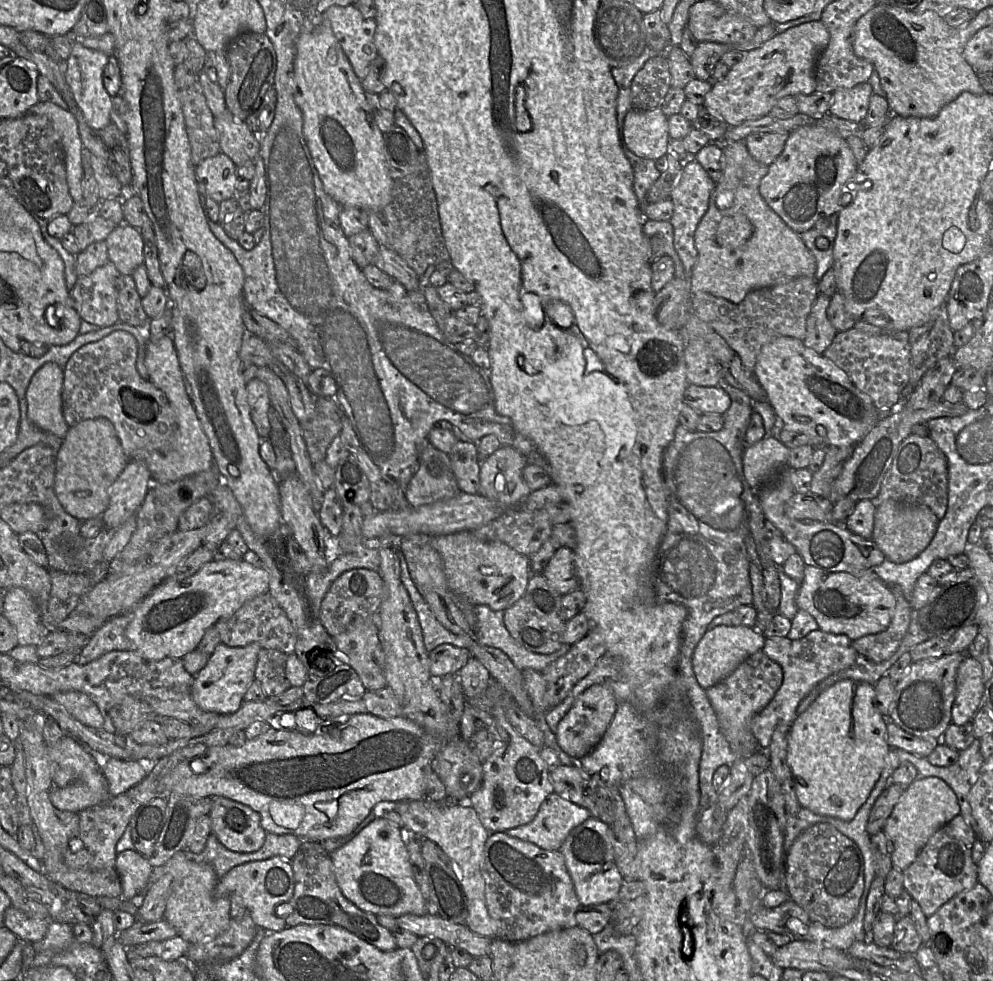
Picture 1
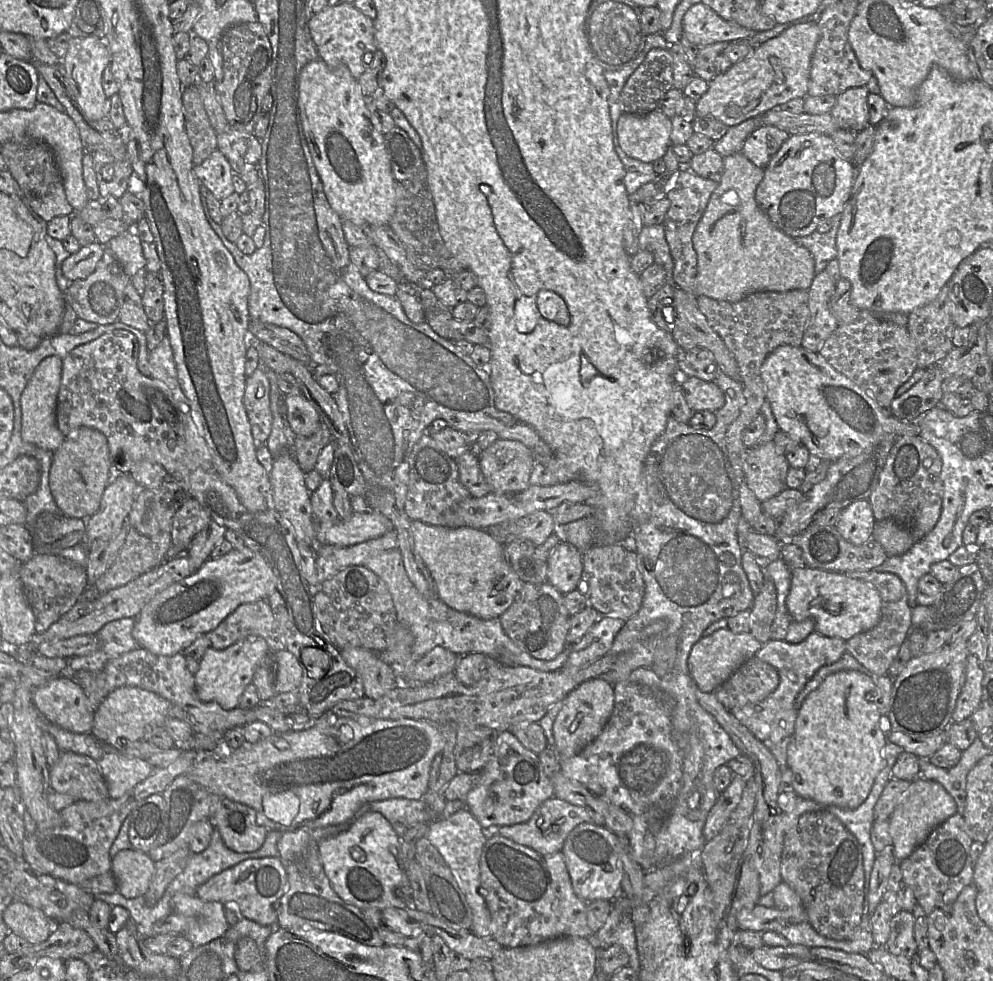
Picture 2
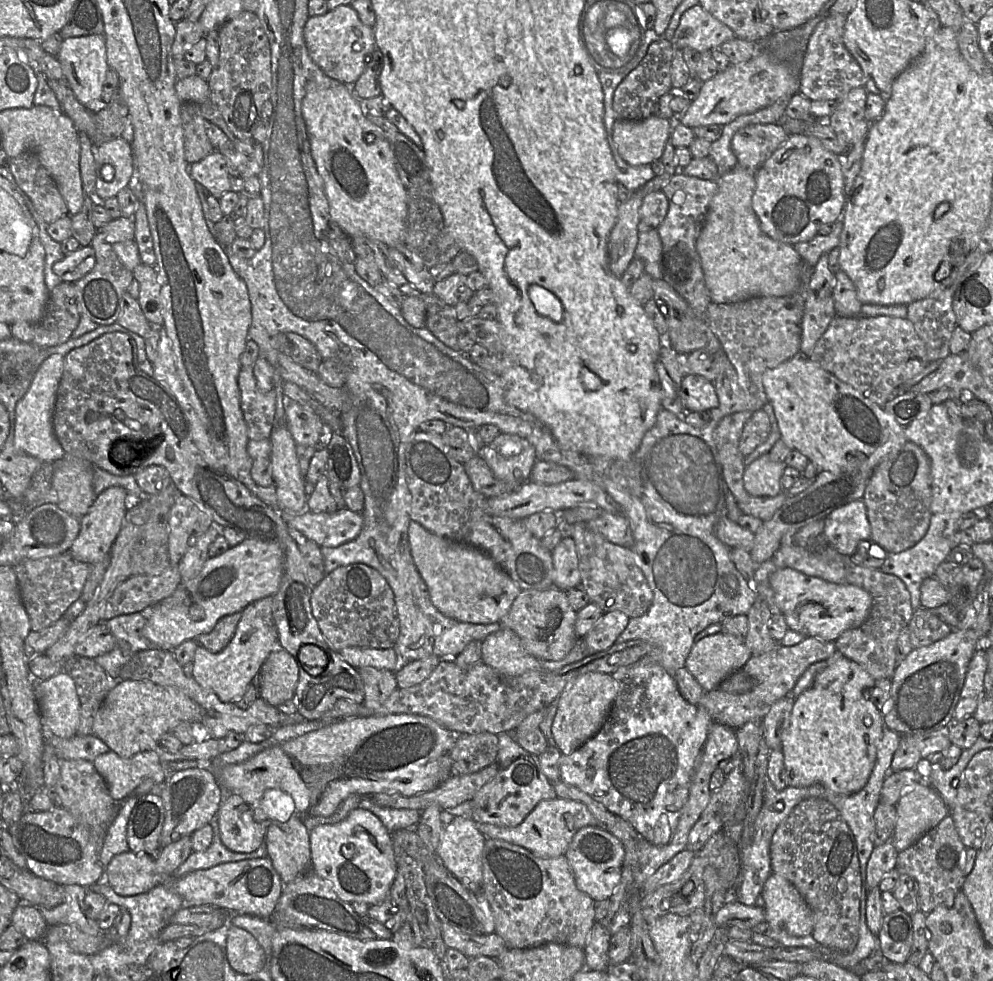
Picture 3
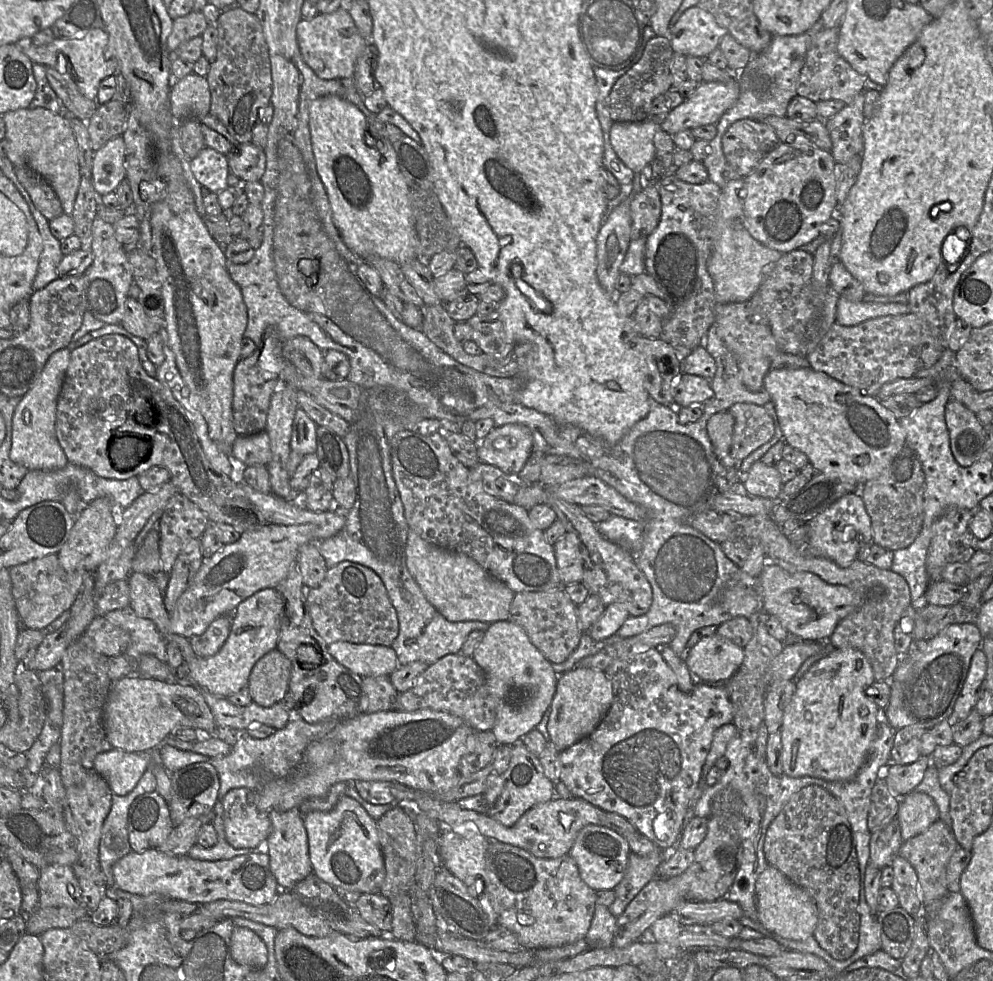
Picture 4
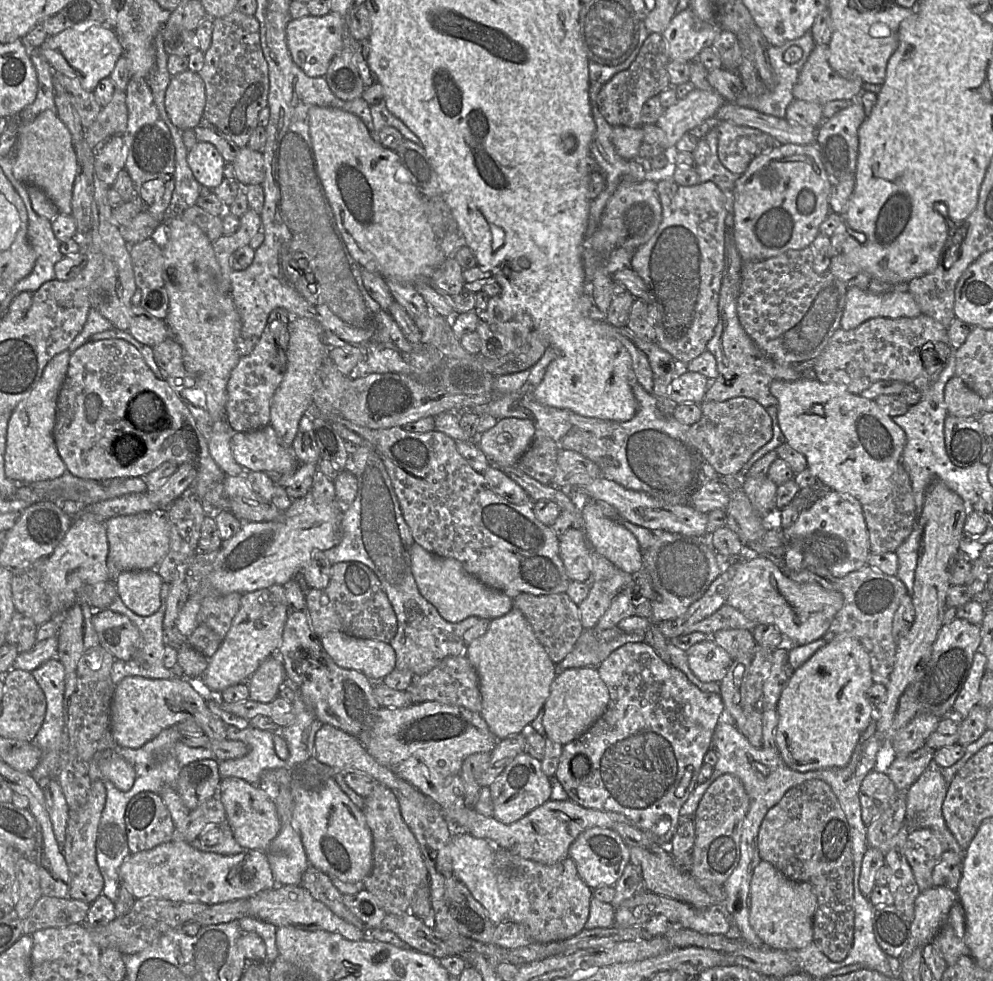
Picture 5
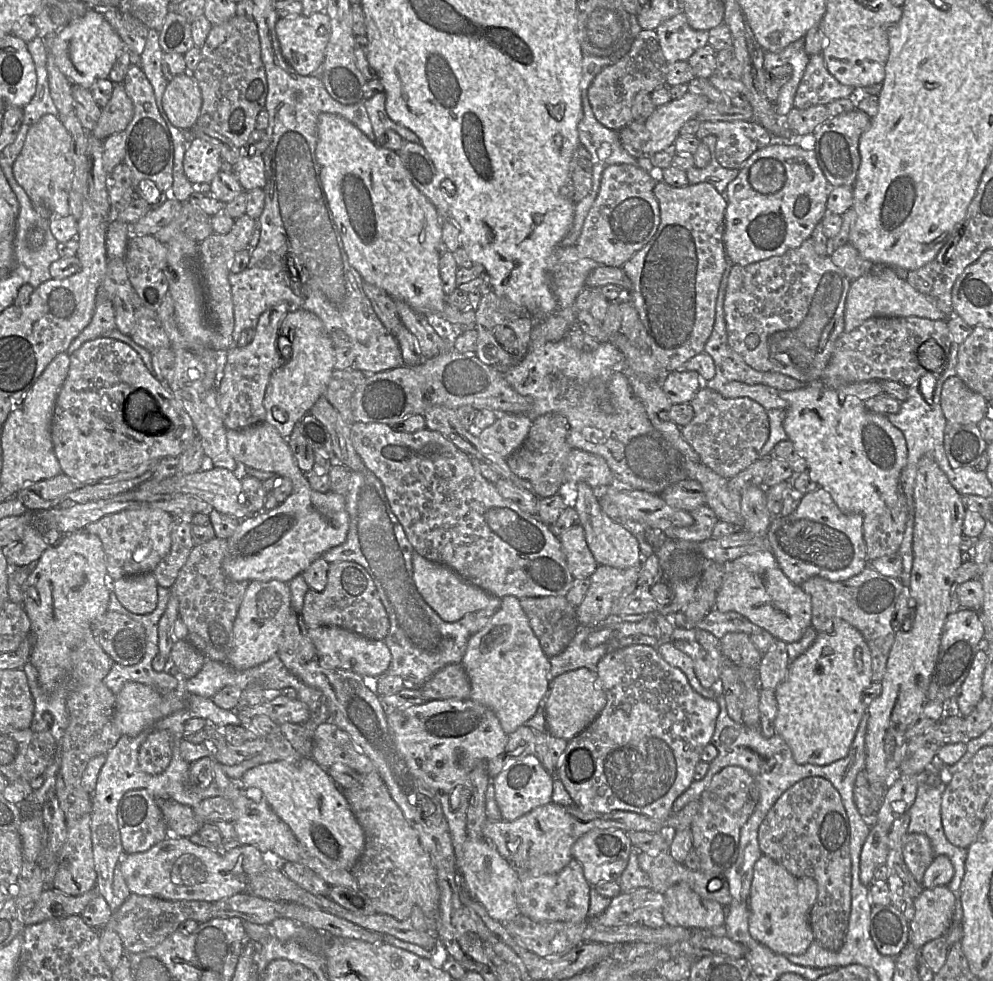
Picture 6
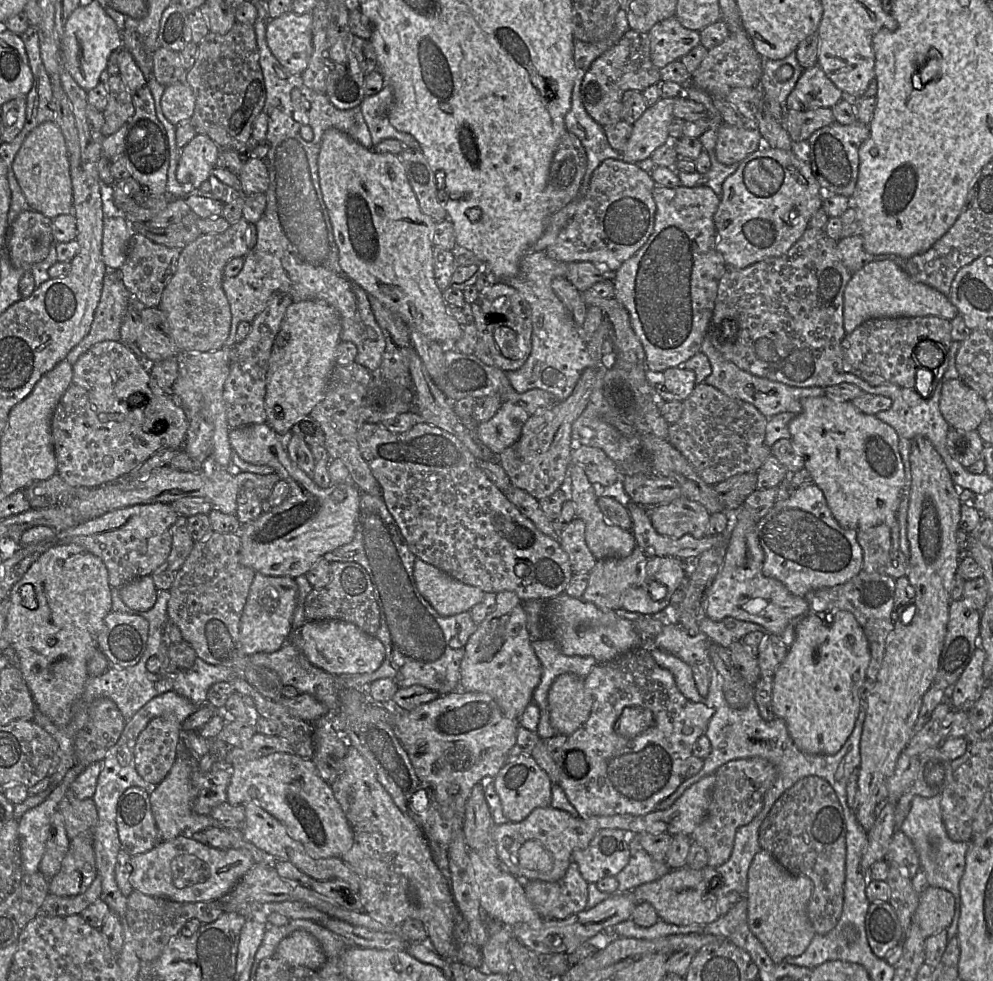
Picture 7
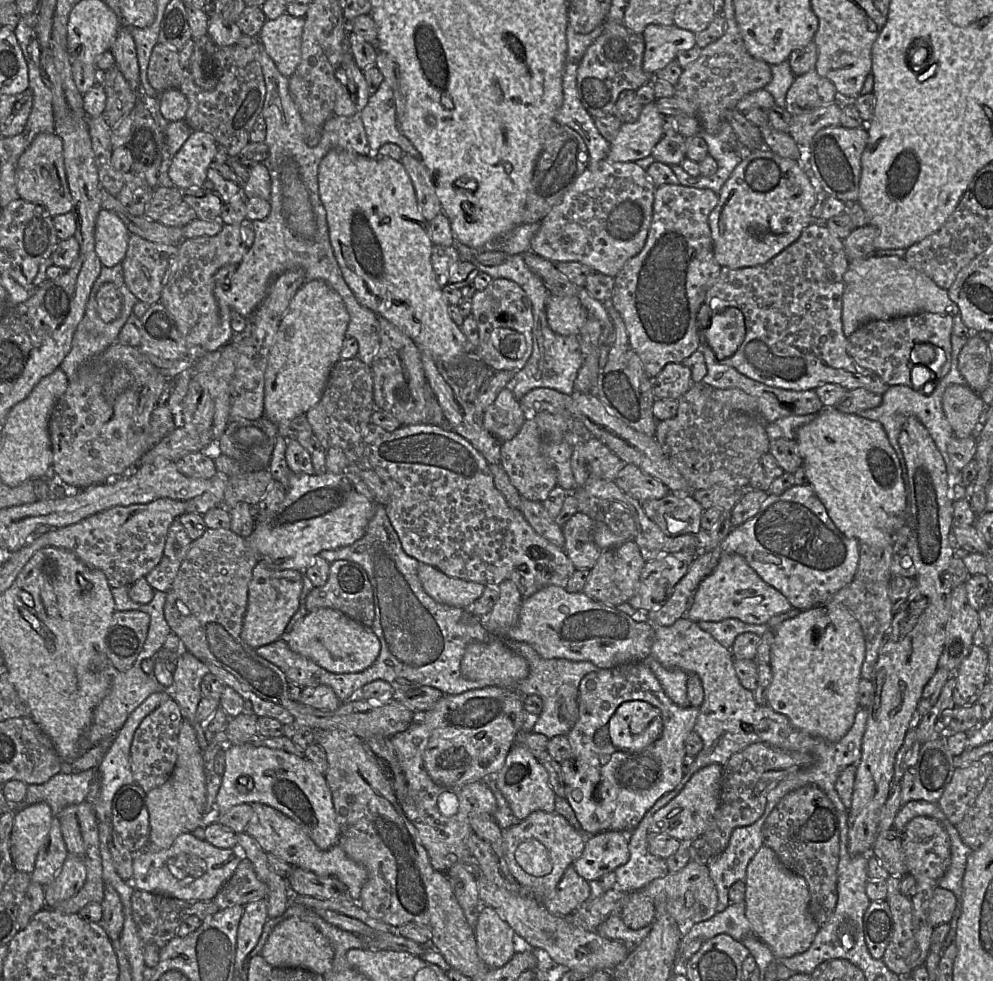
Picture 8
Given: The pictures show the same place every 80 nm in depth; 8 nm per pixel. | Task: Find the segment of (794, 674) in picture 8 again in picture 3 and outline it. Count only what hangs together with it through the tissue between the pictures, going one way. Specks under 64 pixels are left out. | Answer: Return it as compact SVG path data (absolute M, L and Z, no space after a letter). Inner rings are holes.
M843 656L819 672L812 685L795 698L789 724L781 737L788 785L804 788L819 784L843 795L855 794L866 785L883 734L883 714L871 699L875 681L863 667Z

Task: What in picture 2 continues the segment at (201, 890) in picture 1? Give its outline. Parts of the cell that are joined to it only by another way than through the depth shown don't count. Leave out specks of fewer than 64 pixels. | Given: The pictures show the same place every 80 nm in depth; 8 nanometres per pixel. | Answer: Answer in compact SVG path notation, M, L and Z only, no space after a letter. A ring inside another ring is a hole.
M177 893L172 898L172 912L186 918L187 927L183 936L193 946L223 938L230 927L224 908L225 904L204 901L196 894Z

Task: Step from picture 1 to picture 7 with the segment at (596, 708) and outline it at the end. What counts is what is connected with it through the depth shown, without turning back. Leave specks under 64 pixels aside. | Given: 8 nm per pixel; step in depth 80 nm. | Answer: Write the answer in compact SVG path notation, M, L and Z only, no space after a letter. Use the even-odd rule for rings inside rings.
M572 673L559 675L548 694L550 722L557 734L574 733L589 718L593 698L584 685L584 678Z

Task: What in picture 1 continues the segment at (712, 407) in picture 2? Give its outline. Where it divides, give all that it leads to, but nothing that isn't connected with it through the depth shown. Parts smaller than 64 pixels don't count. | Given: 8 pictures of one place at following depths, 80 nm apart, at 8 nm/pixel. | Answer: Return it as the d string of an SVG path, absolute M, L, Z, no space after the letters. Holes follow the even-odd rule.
M688 384L683 401L699 415L723 415L731 403L729 395L722 388L694 384Z

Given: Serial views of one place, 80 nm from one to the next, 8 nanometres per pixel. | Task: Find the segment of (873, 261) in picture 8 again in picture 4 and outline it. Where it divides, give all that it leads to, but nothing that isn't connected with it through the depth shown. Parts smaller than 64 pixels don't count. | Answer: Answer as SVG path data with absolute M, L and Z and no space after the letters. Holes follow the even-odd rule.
M840 297L837 303L836 322L842 326L854 326L869 319L910 313L908 304L899 302L852 302Z

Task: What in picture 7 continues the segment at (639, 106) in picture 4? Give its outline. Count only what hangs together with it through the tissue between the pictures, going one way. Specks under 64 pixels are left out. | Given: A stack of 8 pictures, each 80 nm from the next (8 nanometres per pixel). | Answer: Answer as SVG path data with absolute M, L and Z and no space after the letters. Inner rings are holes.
M630 29L592 62L581 82L581 99L589 116L607 126L622 120L622 97L627 90L642 92L660 82L660 69L651 61L648 33Z

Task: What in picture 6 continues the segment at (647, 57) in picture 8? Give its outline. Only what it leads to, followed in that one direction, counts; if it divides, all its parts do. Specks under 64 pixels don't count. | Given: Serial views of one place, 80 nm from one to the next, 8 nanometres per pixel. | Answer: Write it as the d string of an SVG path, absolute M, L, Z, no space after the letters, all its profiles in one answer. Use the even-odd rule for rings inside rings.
M683 11L661 23L655 31L667 64L687 61L696 50L708 44L708 31L691 28Z

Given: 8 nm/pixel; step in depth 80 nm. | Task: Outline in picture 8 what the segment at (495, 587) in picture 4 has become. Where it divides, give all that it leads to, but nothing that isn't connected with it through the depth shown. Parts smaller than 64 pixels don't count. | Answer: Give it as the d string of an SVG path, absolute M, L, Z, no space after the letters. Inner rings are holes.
M425 563L419 564L418 577L424 591L432 599L455 608L470 610L485 589L483 584L449 577Z

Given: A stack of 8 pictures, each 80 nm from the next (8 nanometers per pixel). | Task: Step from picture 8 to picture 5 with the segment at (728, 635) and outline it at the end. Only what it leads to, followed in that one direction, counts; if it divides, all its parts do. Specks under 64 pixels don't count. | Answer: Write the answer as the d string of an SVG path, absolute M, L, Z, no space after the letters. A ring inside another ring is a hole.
M725 603L708 617L687 628L682 635L692 632L703 632L712 637L722 629L753 630L758 624L746 618L738 609Z

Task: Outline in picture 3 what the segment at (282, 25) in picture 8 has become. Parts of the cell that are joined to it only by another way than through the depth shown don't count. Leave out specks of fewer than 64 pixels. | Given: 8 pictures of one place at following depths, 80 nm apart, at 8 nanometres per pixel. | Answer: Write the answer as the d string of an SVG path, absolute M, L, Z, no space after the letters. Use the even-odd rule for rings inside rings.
M340 5L322 15L309 16L303 36L311 59L327 76L346 85L357 81L366 68L368 55L378 48L373 28L362 23L351 5Z

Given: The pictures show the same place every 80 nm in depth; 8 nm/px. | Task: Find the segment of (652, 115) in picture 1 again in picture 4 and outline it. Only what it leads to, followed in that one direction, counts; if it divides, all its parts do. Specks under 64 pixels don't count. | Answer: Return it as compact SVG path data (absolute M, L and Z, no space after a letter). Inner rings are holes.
M651 121L614 122L610 131L610 141L618 158L634 173L651 164L656 158L653 143L661 126Z

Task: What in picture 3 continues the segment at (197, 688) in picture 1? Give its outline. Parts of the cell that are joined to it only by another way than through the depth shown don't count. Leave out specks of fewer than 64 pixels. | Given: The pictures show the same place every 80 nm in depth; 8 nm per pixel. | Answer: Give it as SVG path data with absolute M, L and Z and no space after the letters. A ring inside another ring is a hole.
M267 596L247 605L234 636L219 653L209 652L198 646L192 661L192 677L204 689L214 693L222 702L235 703L247 686L253 682L269 654L278 647L278 633L273 618L273 596Z

